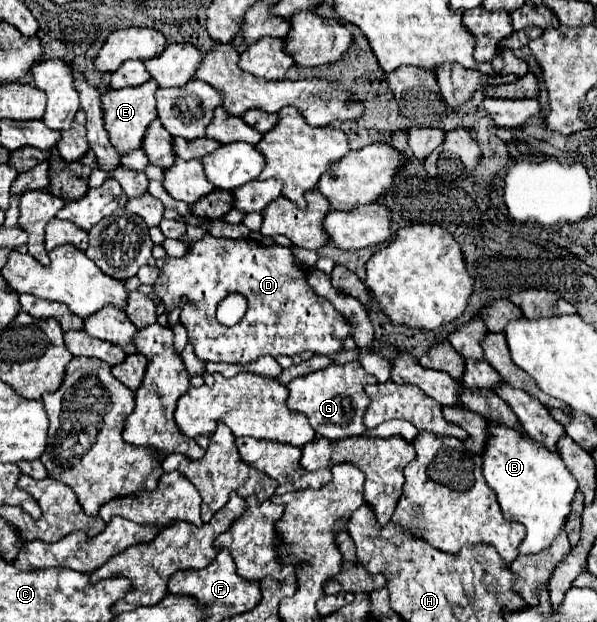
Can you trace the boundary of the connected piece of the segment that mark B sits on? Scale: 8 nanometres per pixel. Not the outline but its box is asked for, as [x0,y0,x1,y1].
[482,425,578,555]

